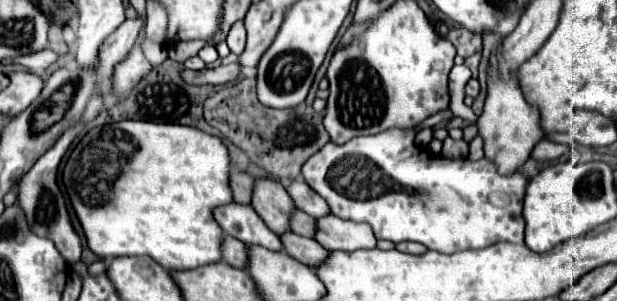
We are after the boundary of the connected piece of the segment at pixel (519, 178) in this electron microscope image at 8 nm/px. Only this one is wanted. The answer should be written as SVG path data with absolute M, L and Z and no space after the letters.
M450 109L430 116L420 126L409 130L384 130L374 136L356 136L346 144L338 146L328 142L320 152L306 160L302 166L302 176L308 186L312 186L324 200L328 200L332 214L352 222L366 222L372 226L374 234L382 240L392 240L394 244L412 240L424 244L428 250L438 252L460 252L468 248L486 248L496 242L524 242L524 218L522 218L522 198L528 184L524 170L512 174L500 174L496 164L488 158L468 160L468 158L446 158L442 154L432 154L415 144L415 135L423 128L433 127L453 118Z

